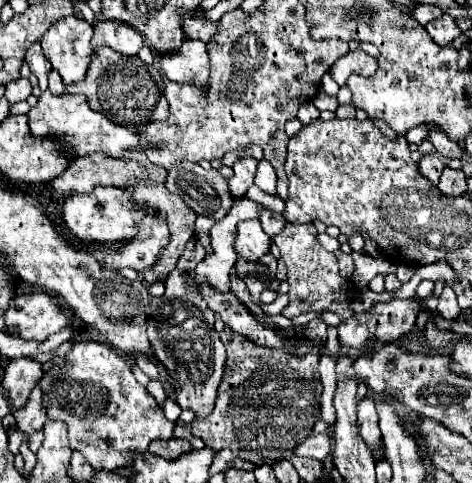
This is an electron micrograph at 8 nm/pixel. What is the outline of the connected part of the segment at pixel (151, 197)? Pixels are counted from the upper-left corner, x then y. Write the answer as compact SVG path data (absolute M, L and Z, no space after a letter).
M129 149L129 151L125 151L123 153L123 157L121 159L129 159L129 161L141 161L141 165L147 165L149 167L149 171L151 171L151 175L149 177L153 177L153 181L149 181L149 185L131 185L129 187L129 191L131 191L131 197L133 197L133 201L137 203L137 209L145 209L145 213L147 215L151 215L151 217L161 217L161 219L165 219L167 221L167 225L169 225L169 231L171 231L171 241L169 241L169 245L167 245L167 249L161 253L161 257L157 257L157 261L155 261L155 265L153 267L149 267L149 269L145 269L141 275L143 275L143 281L147 281L149 285L151 283L155 283L155 281L165 281L165 277L175 269L175 265L177 265L177 261L179 261L179 257L181 257L181 253L185 251L185 245L189 243L189 239L193 237L193 233L195 233L195 219L197 219L197 215L185 205L185 201L181 201L181 197L177 197L177 195L173 195L173 193L169 193L167 189L165 189L165 175L167 175L167 169L163 169L163 167L157 167L157 165L153 165L149 159L147 159L147 155L143 153L143 151L135 151L135 149Z

